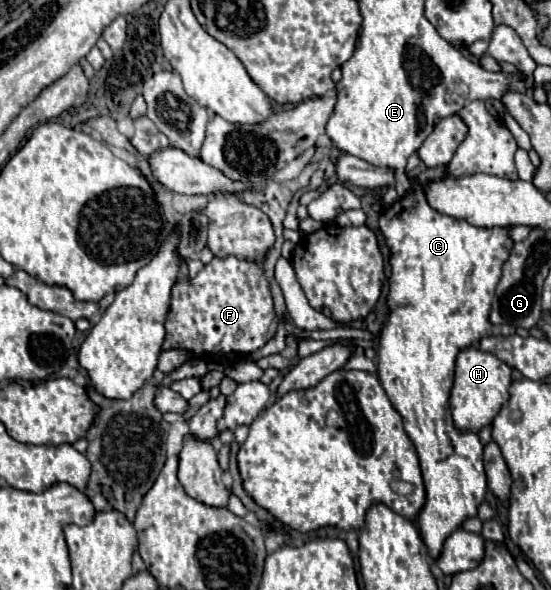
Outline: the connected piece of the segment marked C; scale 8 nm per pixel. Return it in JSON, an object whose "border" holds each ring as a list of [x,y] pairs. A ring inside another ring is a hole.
{"border":[[[420,189],[410,191],[406,197],[398,199],[390,207],[390,213],[384,211],[380,215],[380,231],[386,237],[386,243],[392,251],[390,257],[392,277],[390,277],[390,295],[388,295],[390,313],[380,333],[380,345],[378,345],[378,377],[392,405],[402,415],[404,429],[412,439],[420,457],[420,469],[426,487],[426,503],[418,513],[416,523],[420,527],[424,543],[428,545],[432,561],[436,561],[450,533],[462,527],[462,523],[468,517],[476,517],[478,505],[486,499],[488,493],[488,483],[482,463],[484,445],[480,443],[478,433],[460,431],[454,425],[448,399],[454,381],[456,355],[460,353],[462,345],[478,343],[486,335],[486,331],[488,335],[502,335],[502,337],[516,333],[516,329],[510,325],[492,325],[488,321],[494,289],[500,279],[502,263],[508,259],[512,239],[508,237],[508,229],[500,227],[480,229],[472,227],[464,219],[454,219],[436,213],[424,201],[424,193]]]}

